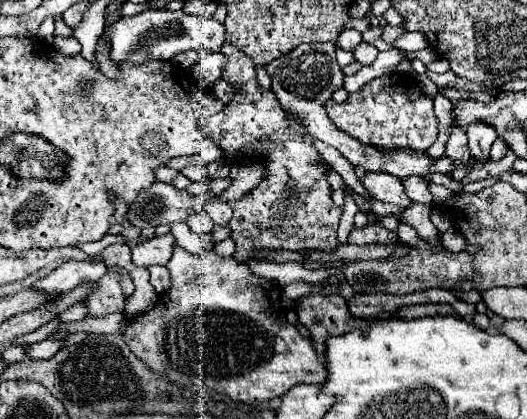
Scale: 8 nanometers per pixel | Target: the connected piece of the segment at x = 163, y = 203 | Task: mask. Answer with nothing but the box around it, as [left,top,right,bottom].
[125,182,215,228]

